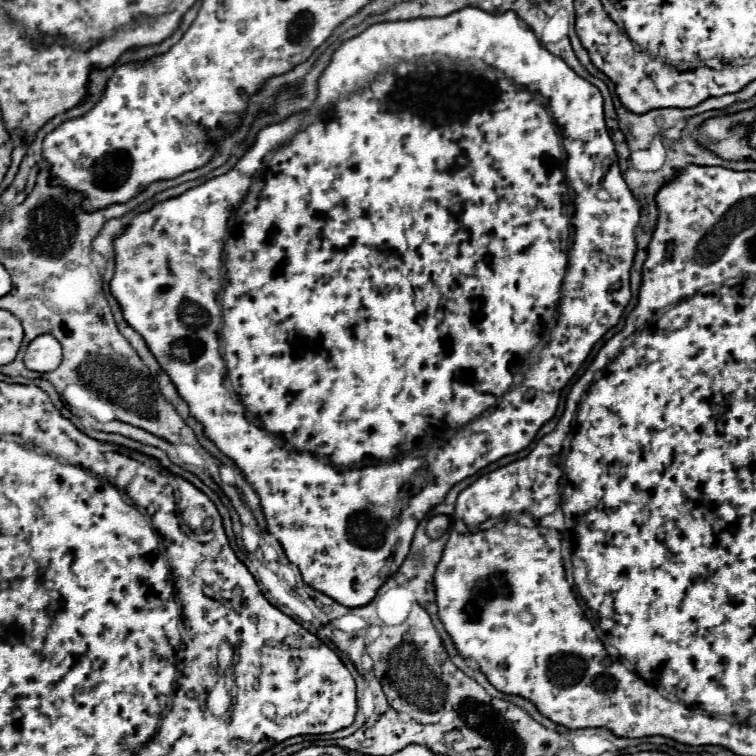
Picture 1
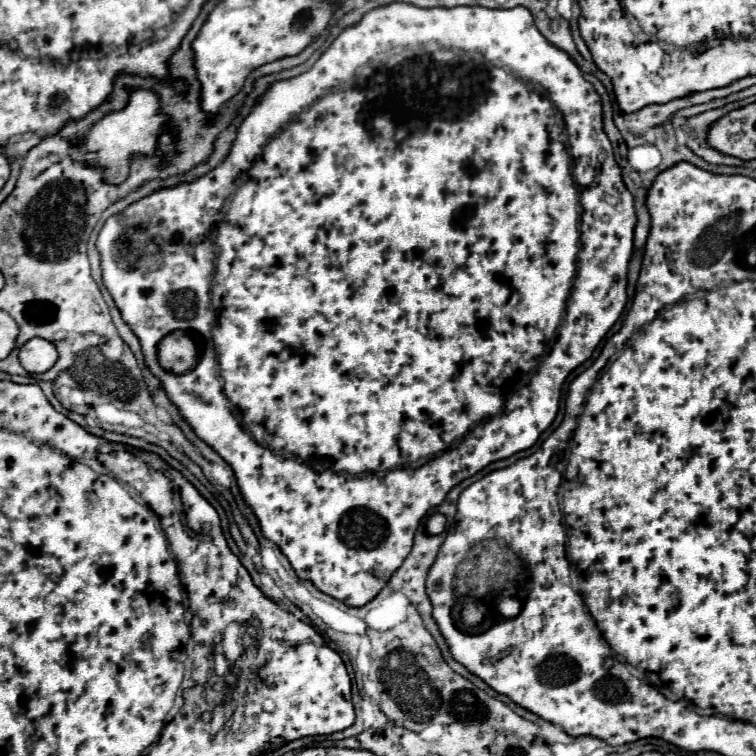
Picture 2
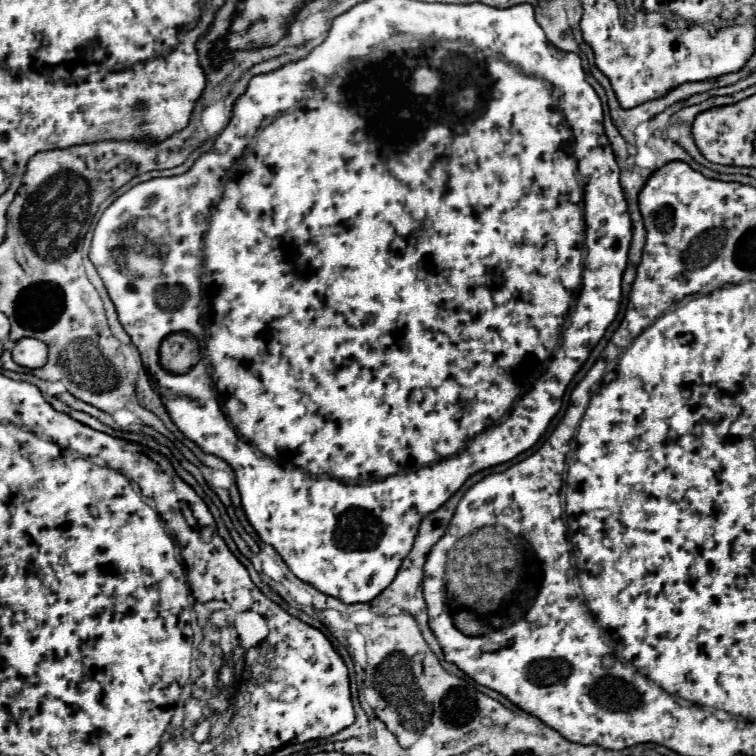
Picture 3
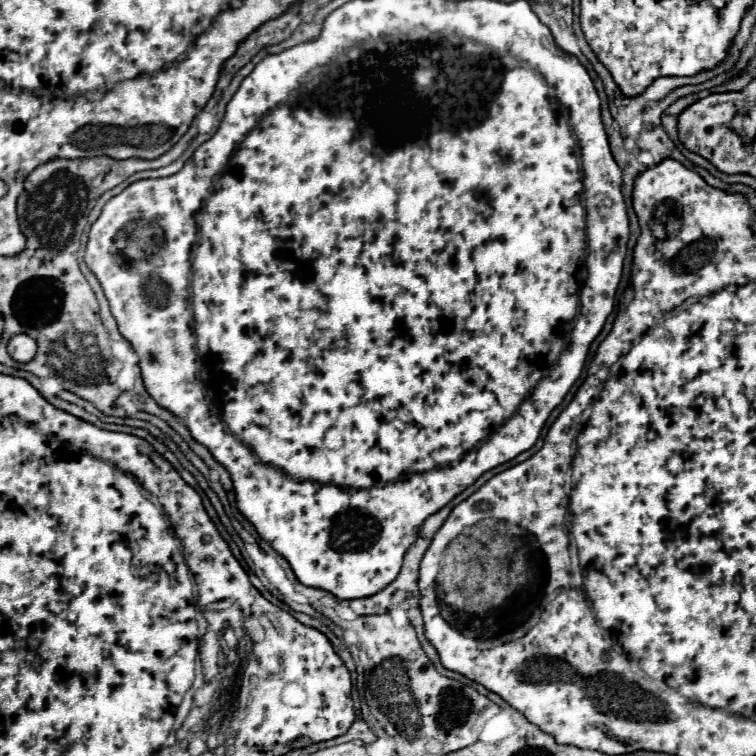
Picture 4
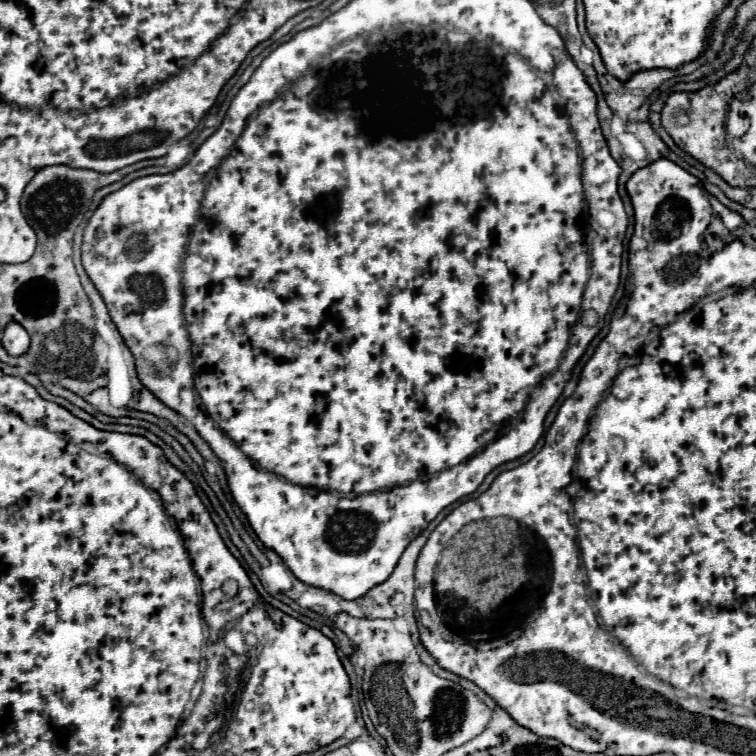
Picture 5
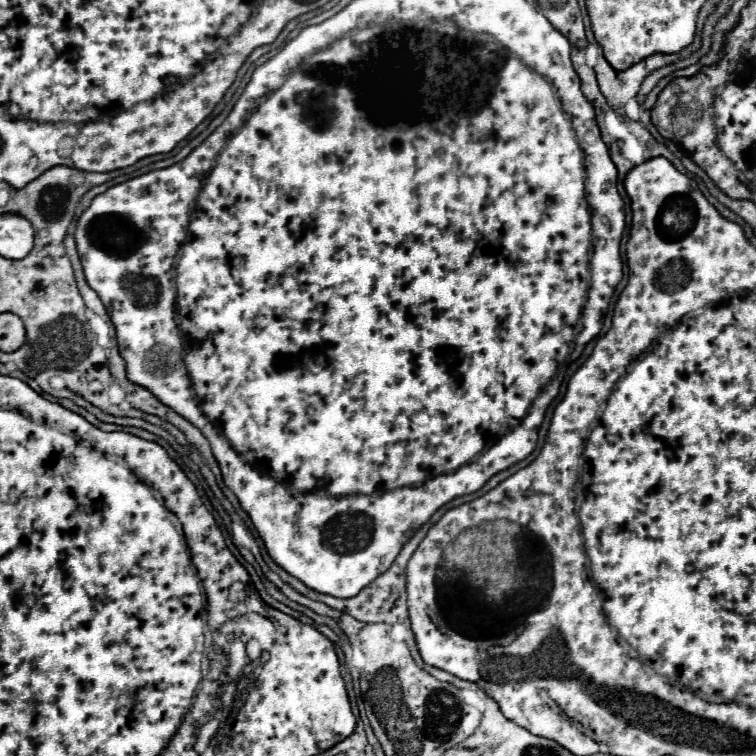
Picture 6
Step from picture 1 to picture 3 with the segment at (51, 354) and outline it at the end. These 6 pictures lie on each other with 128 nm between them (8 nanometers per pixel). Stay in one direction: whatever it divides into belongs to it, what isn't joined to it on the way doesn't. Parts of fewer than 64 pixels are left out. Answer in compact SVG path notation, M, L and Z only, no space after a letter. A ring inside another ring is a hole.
M22 338L12 346L12 358L24 368L42 368L48 362L48 346L36 338Z

